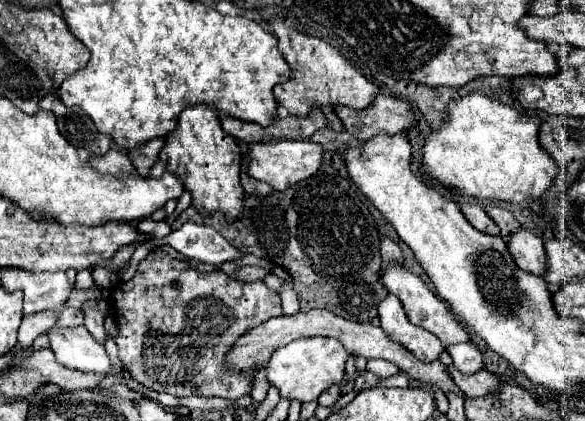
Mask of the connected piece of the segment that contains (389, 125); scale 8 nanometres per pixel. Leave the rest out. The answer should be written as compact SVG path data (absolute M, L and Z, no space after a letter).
M379 94L377 100L367 110L335 108L335 112L343 120L345 130L359 142L371 140L377 134L395 136L415 126L411 104L383 94Z

